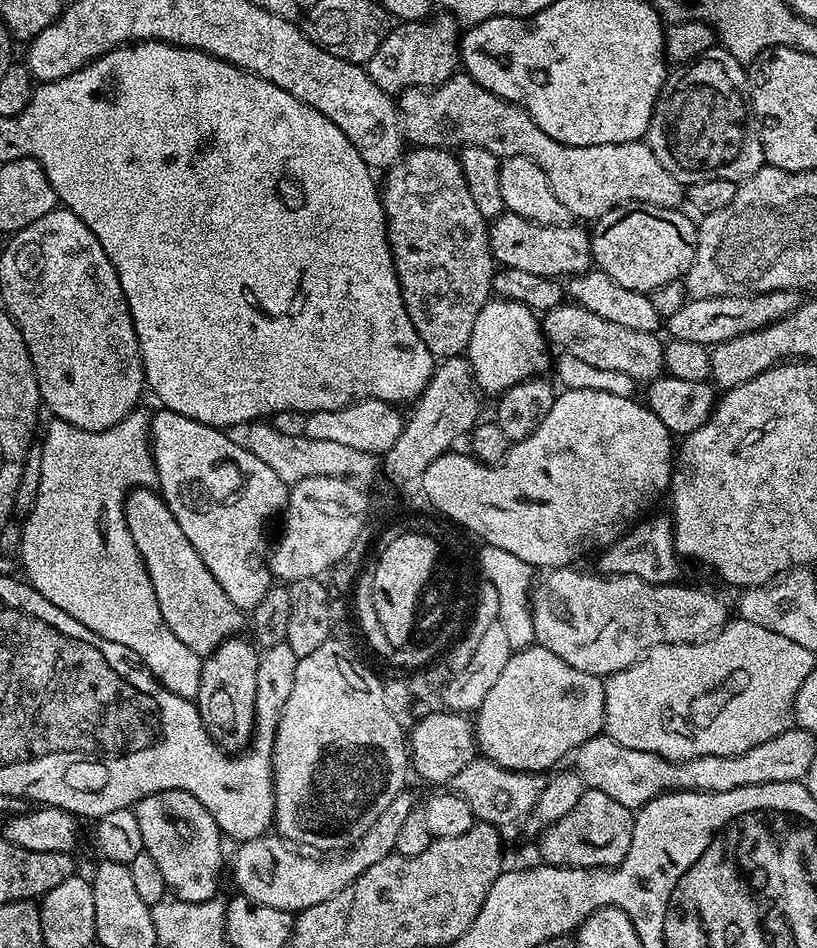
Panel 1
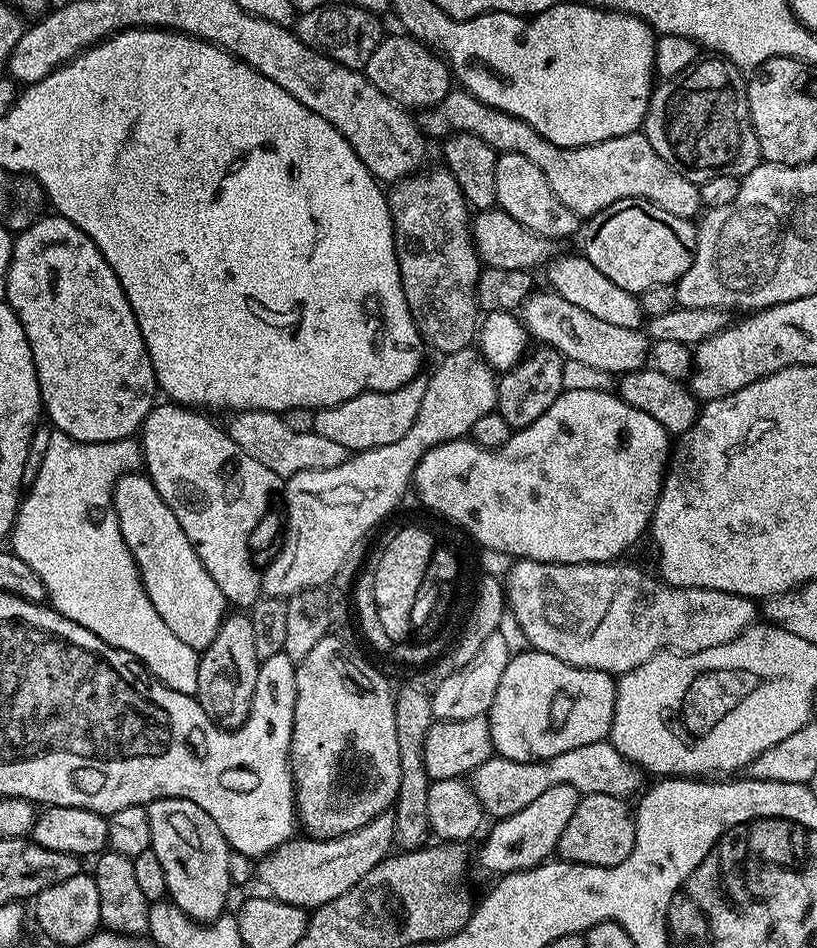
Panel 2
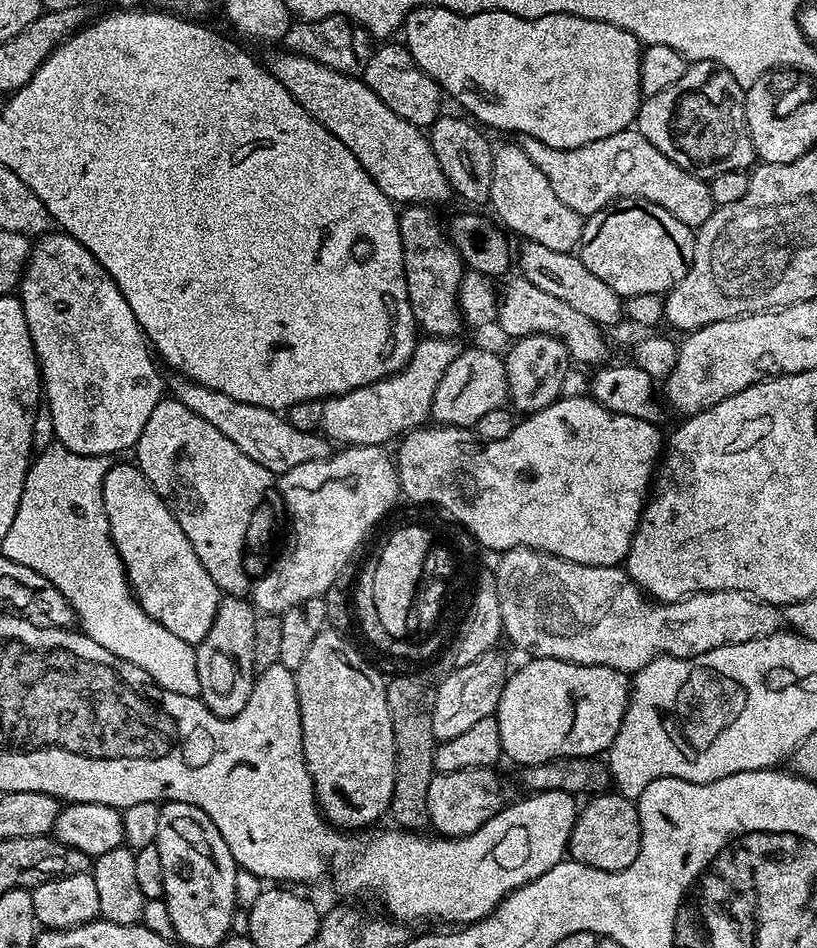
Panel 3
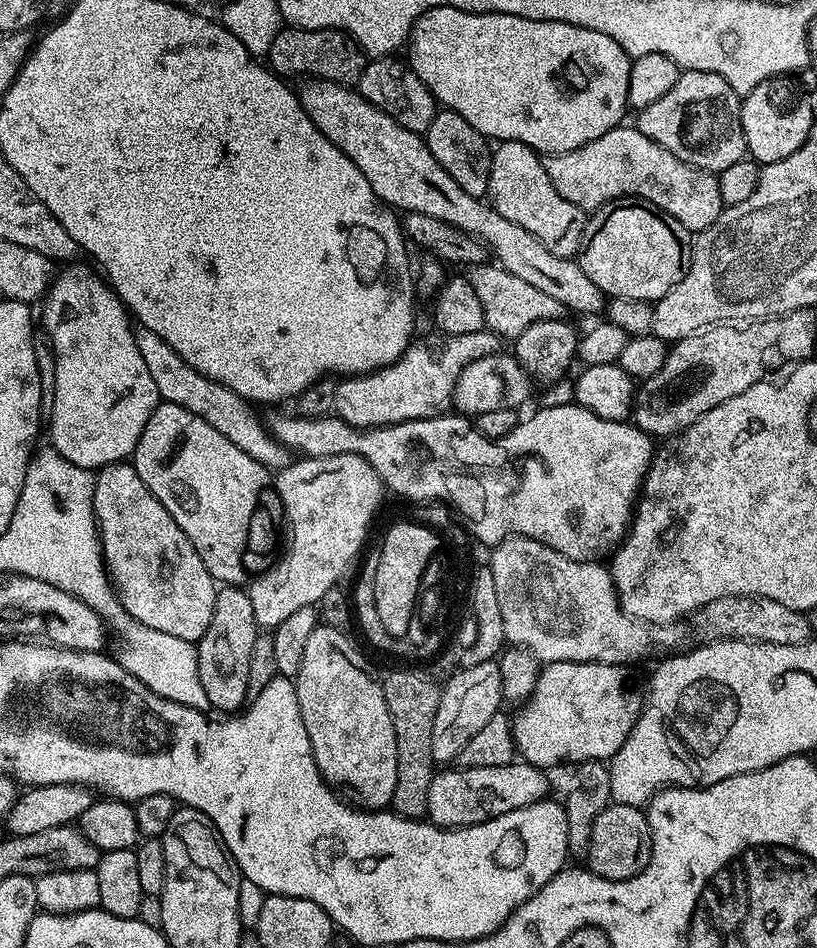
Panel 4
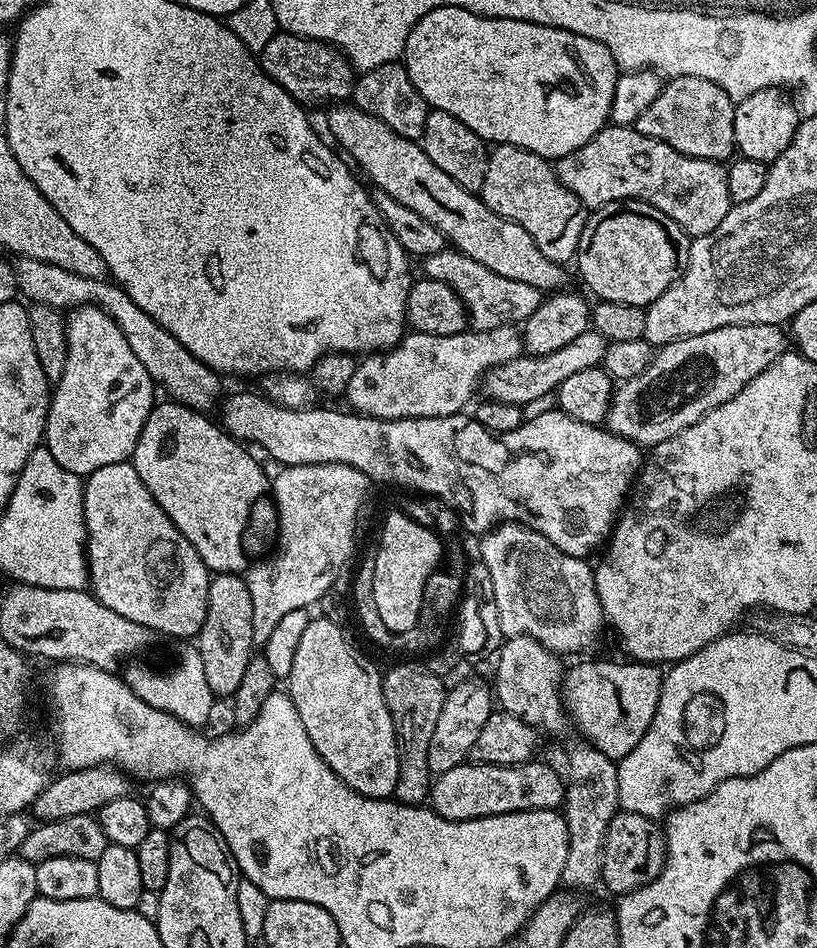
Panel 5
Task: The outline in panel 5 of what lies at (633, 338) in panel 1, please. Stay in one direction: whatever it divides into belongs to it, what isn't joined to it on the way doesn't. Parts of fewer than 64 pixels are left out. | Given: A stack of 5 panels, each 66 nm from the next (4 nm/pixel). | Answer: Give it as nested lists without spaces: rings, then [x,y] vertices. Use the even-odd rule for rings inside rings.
[[[445,250],[433,256],[423,257],[423,275],[430,280],[437,280],[450,285],[463,302],[468,312],[468,319],[475,331],[494,330],[503,324],[523,325],[534,310],[542,302],[542,294],[534,286],[526,286],[526,282],[514,282],[514,278],[502,278],[502,274],[494,274],[494,270],[486,270],[474,258],[466,258],[461,252]]]

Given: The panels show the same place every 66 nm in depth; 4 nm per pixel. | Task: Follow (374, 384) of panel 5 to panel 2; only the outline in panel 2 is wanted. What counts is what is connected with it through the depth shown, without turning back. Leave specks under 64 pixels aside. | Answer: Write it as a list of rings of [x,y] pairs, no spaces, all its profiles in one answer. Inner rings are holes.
[[[417,378],[389,392],[363,392],[338,406],[321,408],[314,418],[314,431],[338,442],[352,454],[378,446],[390,446],[390,442],[398,442],[398,438],[414,426],[414,418],[418,418],[418,406],[422,406],[422,394],[426,394],[427,385],[427,379]]]

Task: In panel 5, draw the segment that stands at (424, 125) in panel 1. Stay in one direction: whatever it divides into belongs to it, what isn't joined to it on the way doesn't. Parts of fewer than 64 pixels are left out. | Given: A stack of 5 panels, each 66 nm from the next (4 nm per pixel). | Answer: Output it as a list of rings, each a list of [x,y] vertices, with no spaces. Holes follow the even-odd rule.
[[[606,126],[586,146],[578,146],[570,154],[566,154],[561,160],[555,161],[554,167],[562,186],[570,190],[585,208],[595,210],[604,204],[618,202],[619,200],[641,200],[674,218],[678,226],[682,226],[684,233],[689,238],[705,236],[726,218],[726,214],[733,206],[730,198],[730,189],[726,186],[727,167],[718,160],[703,160],[682,154],[674,150],[661,140],[650,138],[642,134],[635,126]]]

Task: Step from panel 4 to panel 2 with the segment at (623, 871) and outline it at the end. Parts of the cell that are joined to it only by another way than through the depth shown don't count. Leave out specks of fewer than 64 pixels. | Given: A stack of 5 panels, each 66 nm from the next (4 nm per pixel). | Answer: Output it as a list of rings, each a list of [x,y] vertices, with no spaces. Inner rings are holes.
[[[581,795],[578,806],[574,810],[574,818],[566,822],[566,830],[562,832],[562,838],[556,847],[559,859],[569,864],[589,864],[595,868],[613,868],[622,863],[634,850],[634,838],[636,837],[636,818],[633,809],[627,808],[624,804],[627,803],[618,796]]]

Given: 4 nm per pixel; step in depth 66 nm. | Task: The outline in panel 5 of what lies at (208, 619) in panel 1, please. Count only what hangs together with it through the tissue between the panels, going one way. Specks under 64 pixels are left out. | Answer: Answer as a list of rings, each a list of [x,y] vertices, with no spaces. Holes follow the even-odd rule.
[[[114,462],[114,466],[101,466],[84,480],[84,528],[88,531],[88,578],[90,591],[102,606],[110,606],[114,614],[138,622],[150,631],[164,636],[199,637],[208,609],[208,567],[198,558],[194,546],[170,522],[166,510],[158,506],[154,494],[146,490],[146,482],[138,478],[131,462]]]

